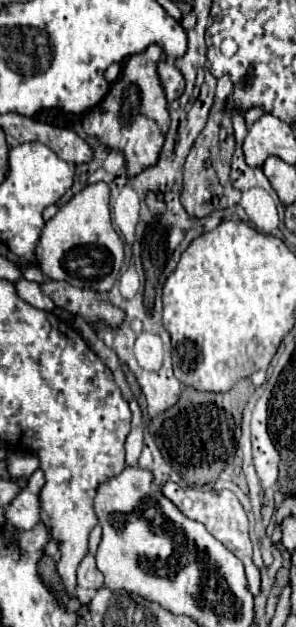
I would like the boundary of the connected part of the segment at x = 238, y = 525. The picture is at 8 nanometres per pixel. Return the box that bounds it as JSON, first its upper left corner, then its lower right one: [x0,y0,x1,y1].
[162,482,262,596]

